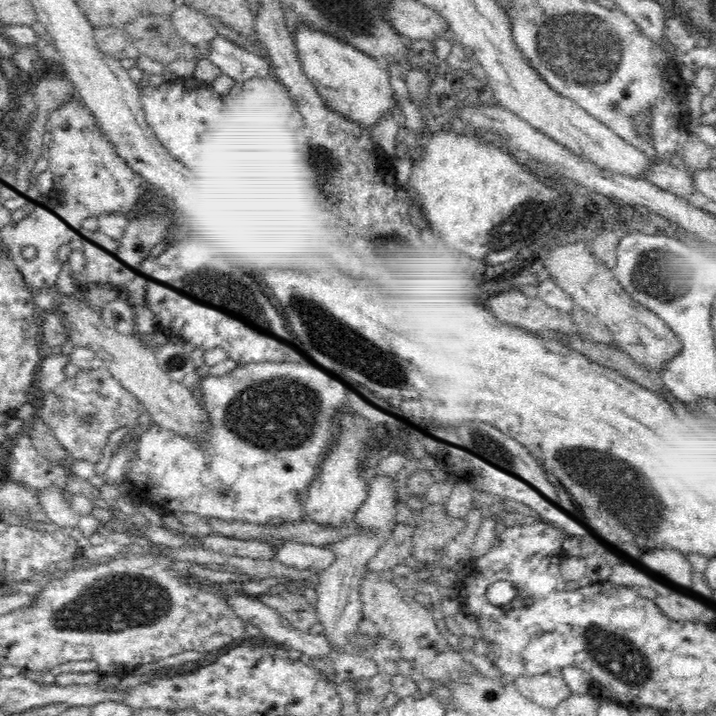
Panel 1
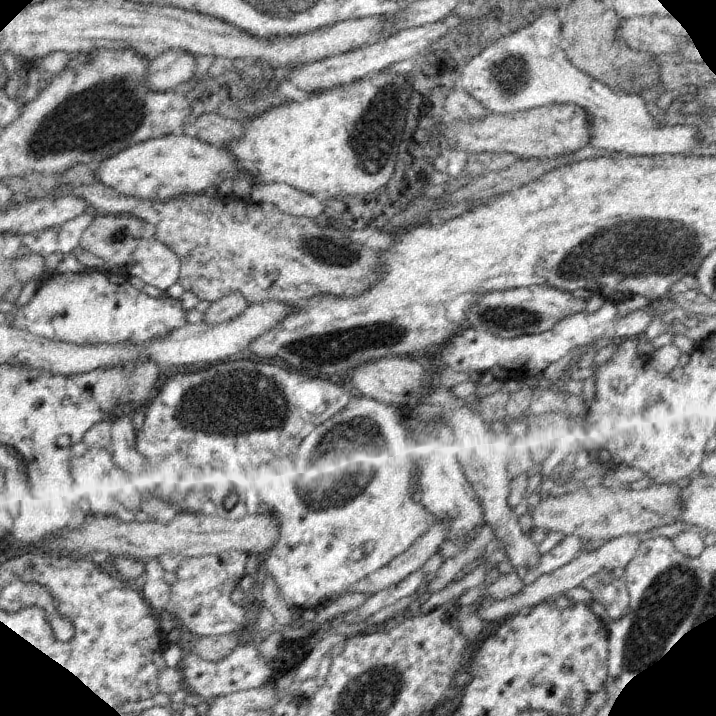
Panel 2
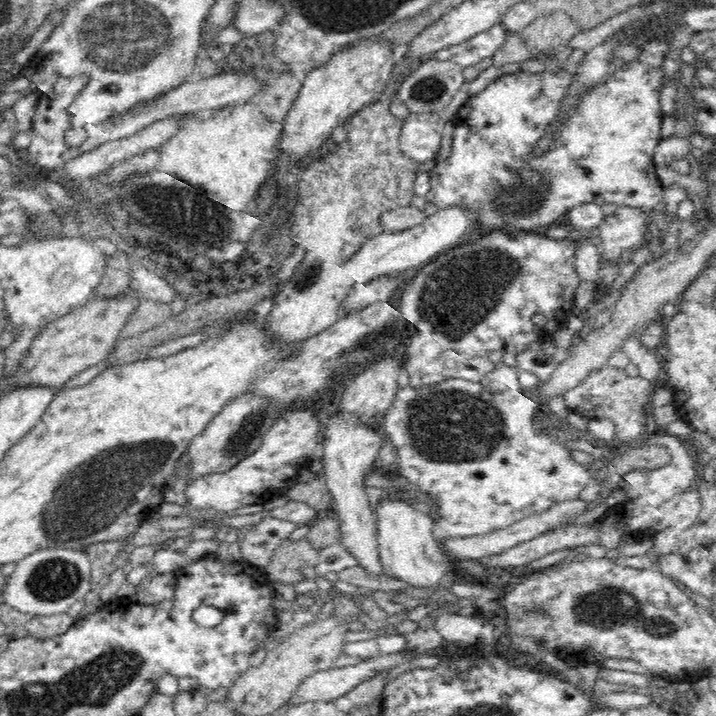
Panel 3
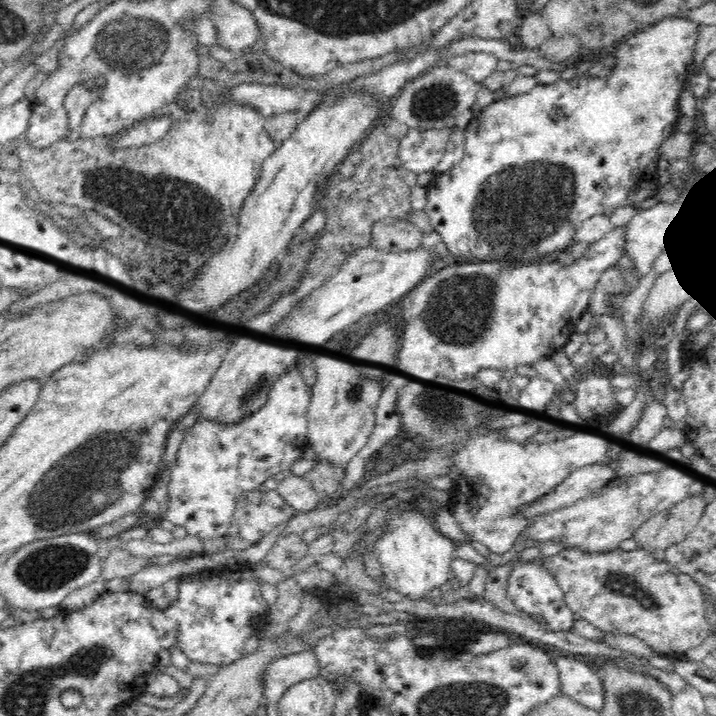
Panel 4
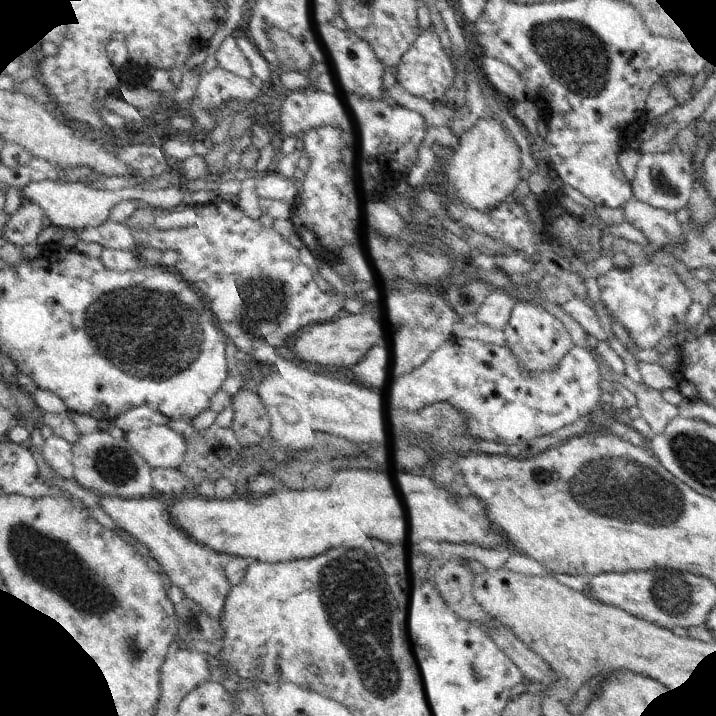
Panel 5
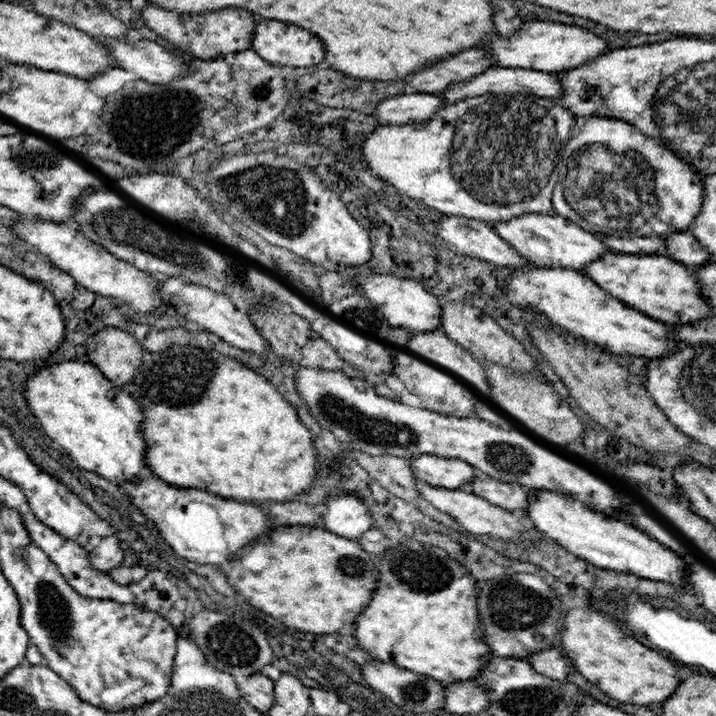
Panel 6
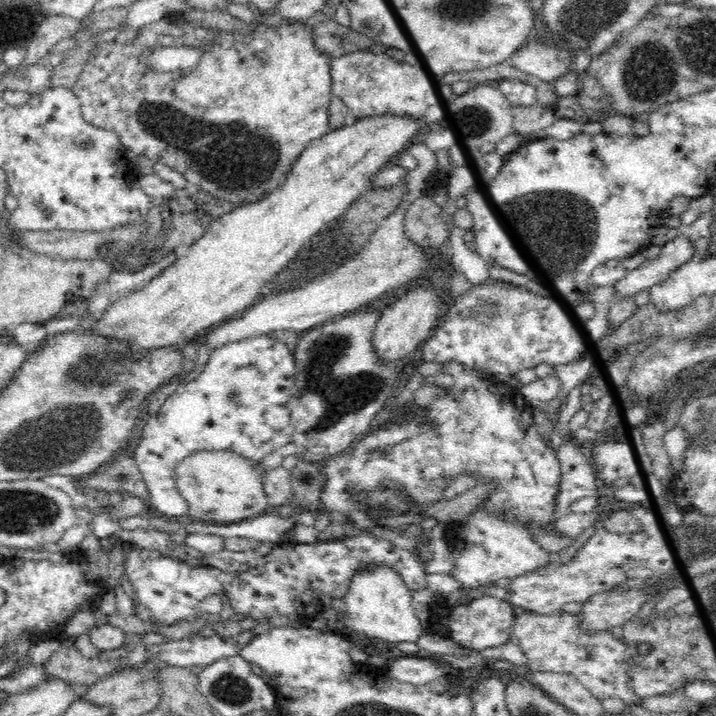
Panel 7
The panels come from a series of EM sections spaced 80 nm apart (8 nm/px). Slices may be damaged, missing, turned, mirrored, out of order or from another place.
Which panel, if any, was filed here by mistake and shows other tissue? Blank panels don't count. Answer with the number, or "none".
6

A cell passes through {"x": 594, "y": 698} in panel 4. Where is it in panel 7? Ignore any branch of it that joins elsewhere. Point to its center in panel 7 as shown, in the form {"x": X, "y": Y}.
{"x": 490, "y": 700}

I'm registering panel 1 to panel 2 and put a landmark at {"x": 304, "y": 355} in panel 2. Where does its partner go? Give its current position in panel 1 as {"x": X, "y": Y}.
{"x": 312, "y": 326}

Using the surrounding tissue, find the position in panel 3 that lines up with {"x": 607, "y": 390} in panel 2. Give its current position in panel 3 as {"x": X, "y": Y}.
{"x": 222, "y": 565}

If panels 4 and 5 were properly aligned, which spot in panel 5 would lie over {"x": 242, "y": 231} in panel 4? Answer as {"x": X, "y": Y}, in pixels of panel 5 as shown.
{"x": 334, "y": 537}

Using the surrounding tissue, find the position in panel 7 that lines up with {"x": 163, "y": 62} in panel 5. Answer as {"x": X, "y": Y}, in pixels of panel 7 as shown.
{"x": 686, "y": 447}

